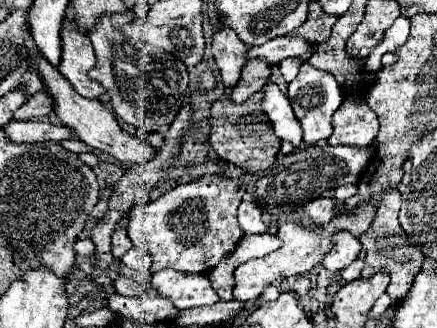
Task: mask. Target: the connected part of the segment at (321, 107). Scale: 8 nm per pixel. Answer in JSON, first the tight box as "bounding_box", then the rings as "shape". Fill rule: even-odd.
{"bounding_box":[288,62,344,144],"shape":[[[304,62],[298,76],[290,82],[288,88],[288,98],[292,102],[294,114],[304,130],[304,142],[306,144],[316,144],[318,140],[326,140],[332,134],[332,114],[338,110],[338,106],[342,104],[344,96],[342,90],[338,92],[338,82],[332,74],[322,72],[318,68],[314,68],[312,64]]]}

